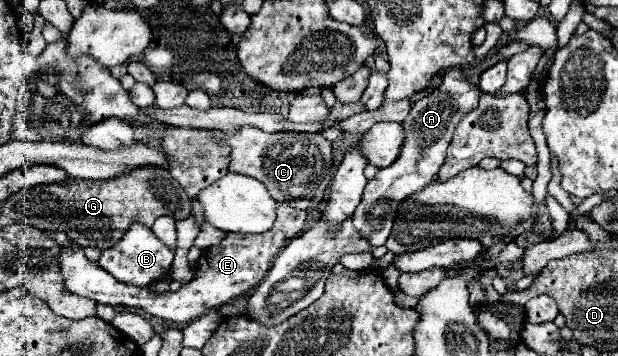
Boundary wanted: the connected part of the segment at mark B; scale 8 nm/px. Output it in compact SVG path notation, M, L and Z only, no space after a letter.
M133 223L133 227L125 231L125 235L117 241L117 245L101 251L101 257L95 263L99 267L105 267L105 271L109 271L115 279L123 283L129 283L135 287L149 287L153 281L169 273L173 259L175 259L173 247L167 247L165 243L161 243L161 239L143 223Z

